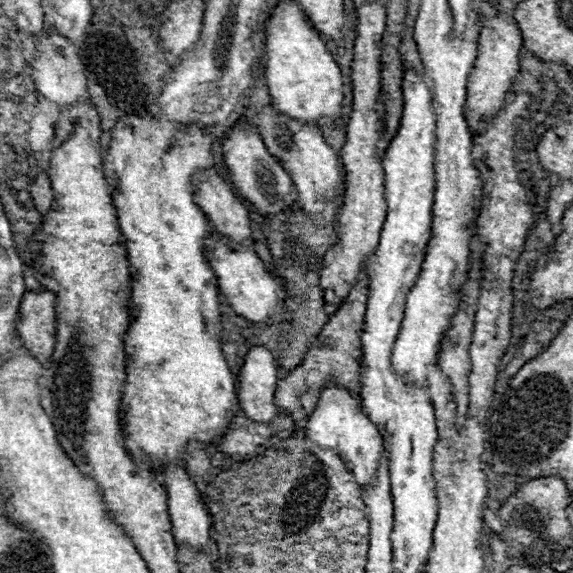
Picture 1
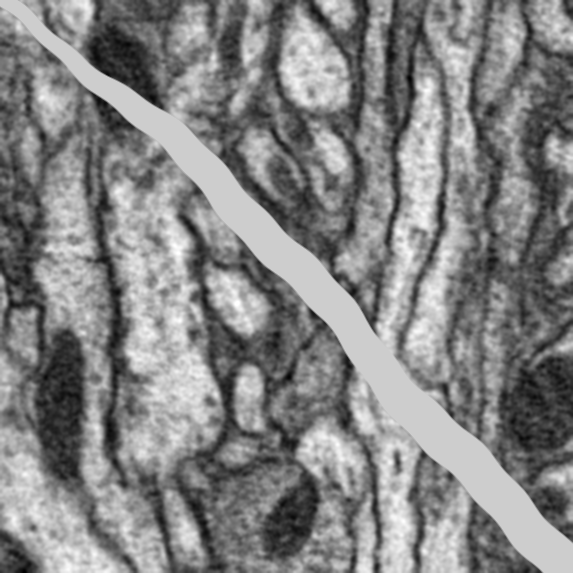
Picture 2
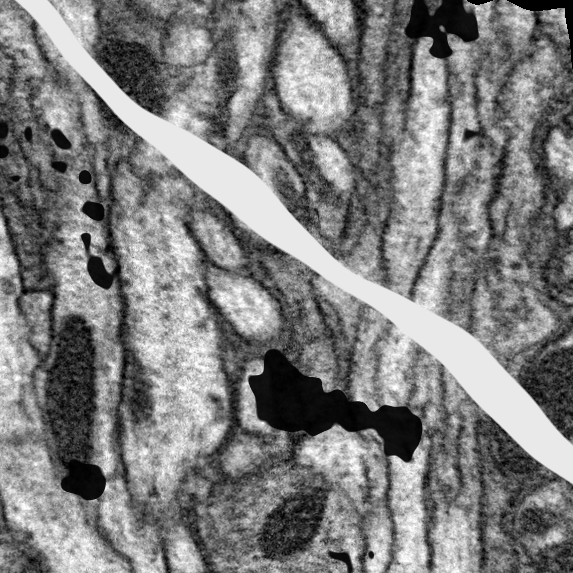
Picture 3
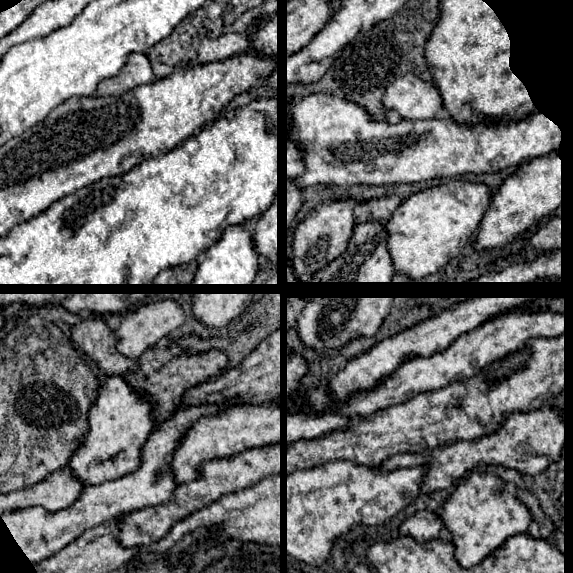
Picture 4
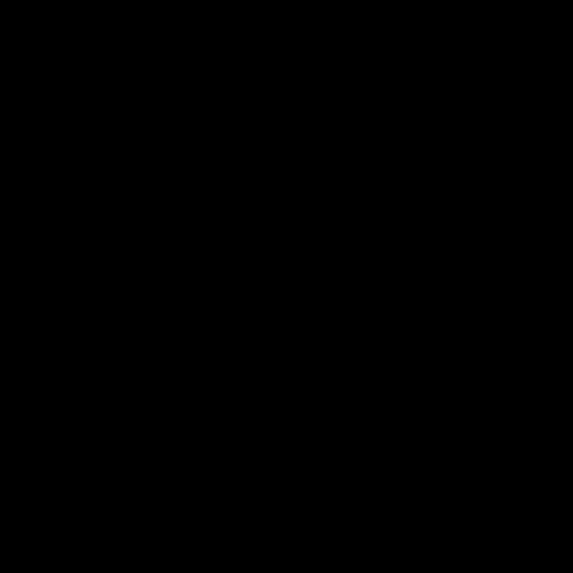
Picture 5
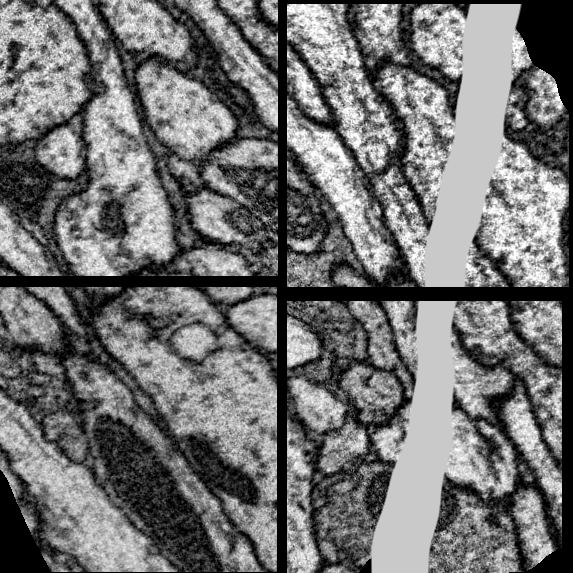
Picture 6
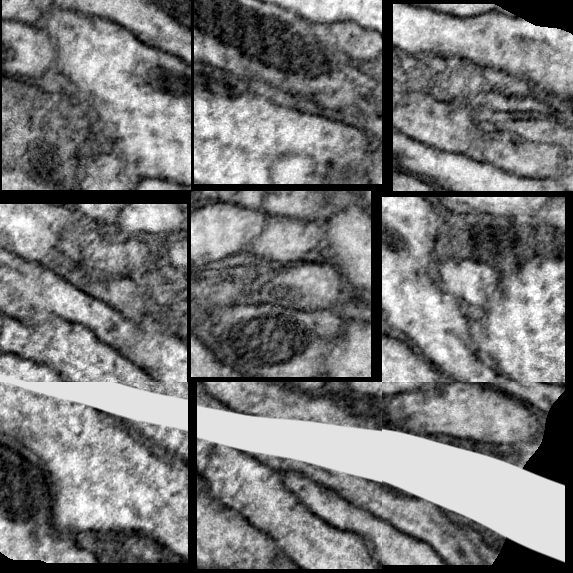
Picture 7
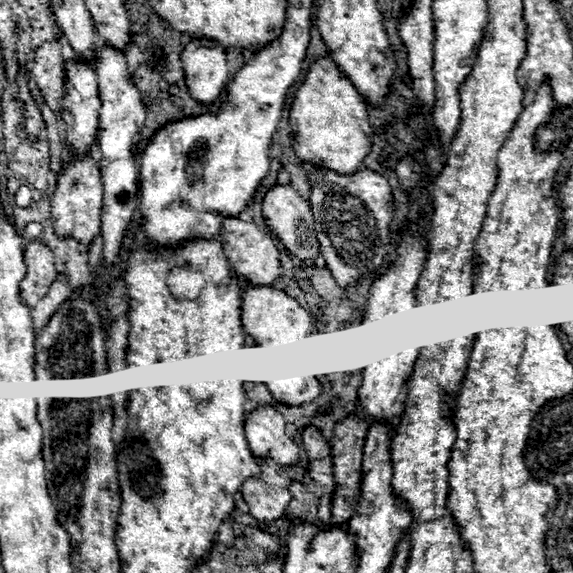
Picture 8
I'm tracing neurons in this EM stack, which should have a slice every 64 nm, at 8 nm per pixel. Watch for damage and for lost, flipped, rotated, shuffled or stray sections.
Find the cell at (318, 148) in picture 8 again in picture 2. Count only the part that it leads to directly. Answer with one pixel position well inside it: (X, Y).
(314, 75)

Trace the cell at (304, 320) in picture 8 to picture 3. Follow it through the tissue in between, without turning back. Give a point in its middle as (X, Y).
(241, 301)

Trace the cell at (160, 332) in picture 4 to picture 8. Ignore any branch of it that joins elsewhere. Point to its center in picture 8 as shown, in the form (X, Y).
(265, 430)

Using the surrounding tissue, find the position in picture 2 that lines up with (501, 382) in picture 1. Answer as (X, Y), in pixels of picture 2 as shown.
(514, 368)

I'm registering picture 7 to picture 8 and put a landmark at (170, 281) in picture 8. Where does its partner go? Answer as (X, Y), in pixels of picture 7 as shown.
(300, 153)

